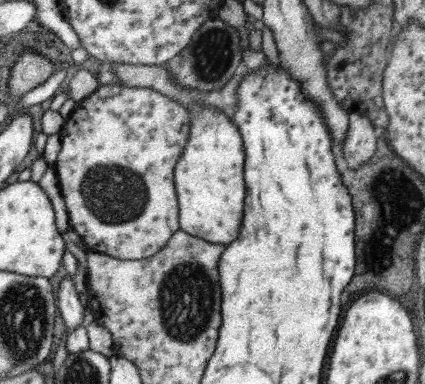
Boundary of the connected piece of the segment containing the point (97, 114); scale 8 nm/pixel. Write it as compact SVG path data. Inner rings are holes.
M114 81L105 85L98 85L87 98L83 98L83 100L74 104L73 111L67 114L63 127L58 133L61 141L61 149L53 162L53 167L55 167L70 230L83 242L86 251L105 254L106 256L117 259L137 260L147 259L165 247L165 243L171 238L173 232L178 229L178 208L173 183L173 166L175 166L177 158L181 156L183 148L188 142L190 123L192 123L192 116L177 101L171 100L165 95L151 90L151 88L122 86Z

